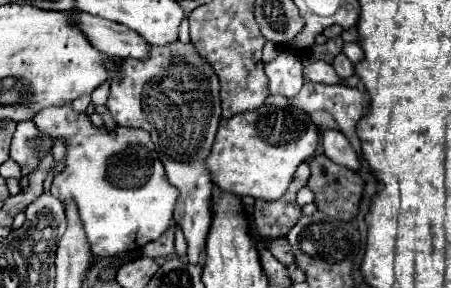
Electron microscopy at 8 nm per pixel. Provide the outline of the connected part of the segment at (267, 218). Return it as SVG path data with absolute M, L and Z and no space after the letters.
M300 164L296 170L296 176L292 178L292 184L288 186L288 192L274 202L264 202L264 200L256 200L254 202L254 224L256 224L256 232L262 238L276 238L276 236L284 236L292 224L296 224L296 220L300 218L300 206L296 204L296 192L306 186L310 176L308 164Z

